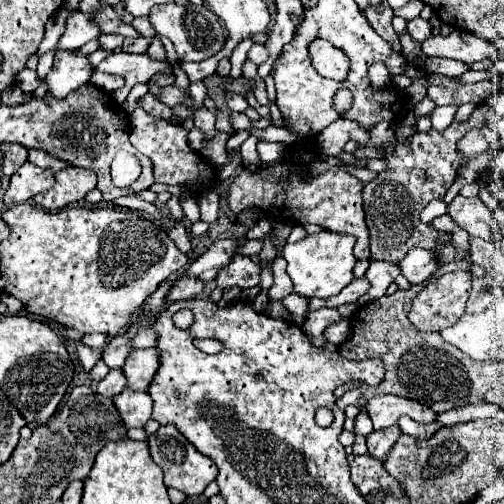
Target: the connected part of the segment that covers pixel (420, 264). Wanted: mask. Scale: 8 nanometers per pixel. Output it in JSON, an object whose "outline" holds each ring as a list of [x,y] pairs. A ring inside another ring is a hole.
{"outline":[[[416,247],[400,261],[400,267],[402,267],[402,275],[410,283],[424,283],[440,267],[440,261],[436,261],[436,253],[432,249]]]}

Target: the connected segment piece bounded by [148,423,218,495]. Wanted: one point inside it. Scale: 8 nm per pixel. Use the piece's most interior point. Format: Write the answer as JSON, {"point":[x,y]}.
{"point":[184,468]}

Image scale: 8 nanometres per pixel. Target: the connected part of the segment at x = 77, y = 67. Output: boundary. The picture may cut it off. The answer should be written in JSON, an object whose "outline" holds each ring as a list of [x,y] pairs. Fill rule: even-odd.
{"outline":[[[58,53],[44,83],[48,85],[48,93],[52,93],[56,99],[64,99],[70,91],[86,85],[90,75],[92,67],[88,65],[86,57],[74,53]]]}

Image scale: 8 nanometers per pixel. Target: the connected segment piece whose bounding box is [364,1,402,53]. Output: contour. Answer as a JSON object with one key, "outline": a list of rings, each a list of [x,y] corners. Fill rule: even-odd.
{"outline":[[[384,1],[384,3],[380,3],[376,9],[366,9],[364,15],[366,15],[368,23],[372,25],[372,29],[374,29],[382,39],[386,39],[386,41],[392,45],[392,51],[400,53],[402,47],[400,47],[400,41],[398,41],[398,37],[396,37],[396,33],[394,33],[394,29],[392,29],[392,17],[394,17],[392,7]]]}

